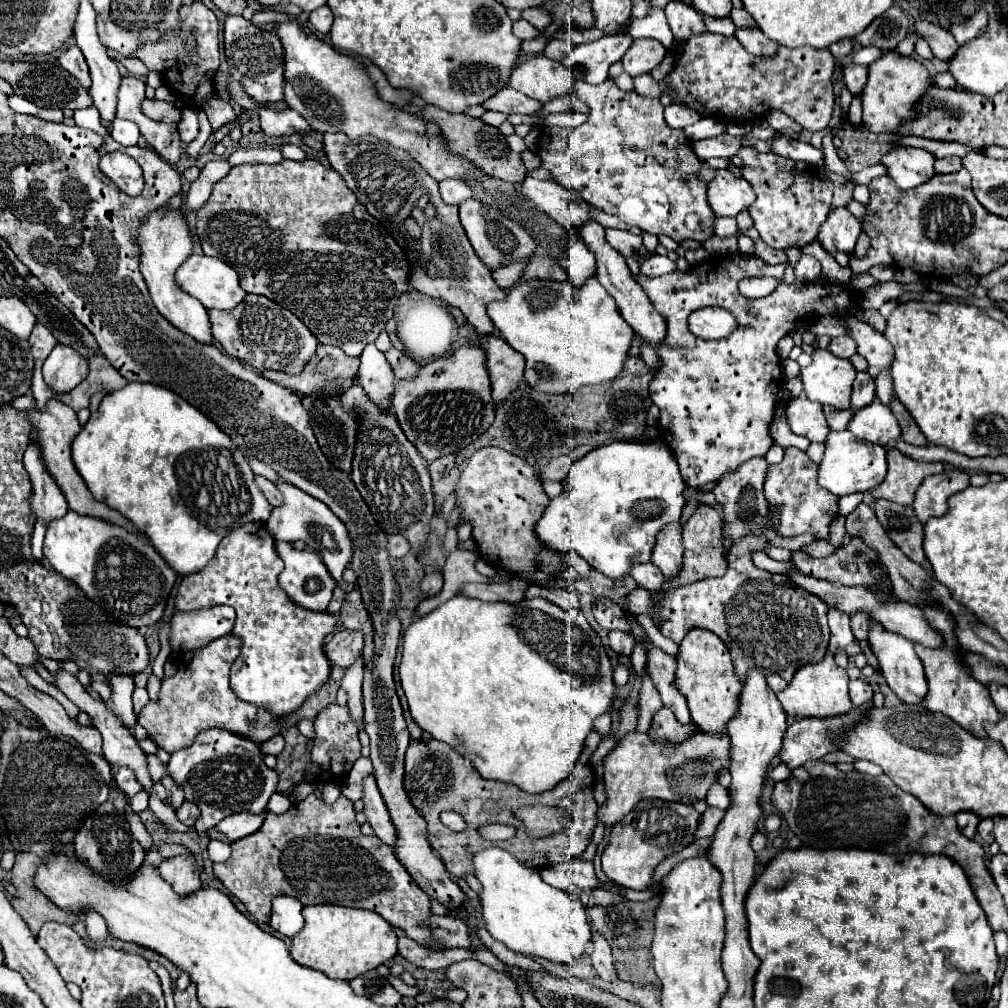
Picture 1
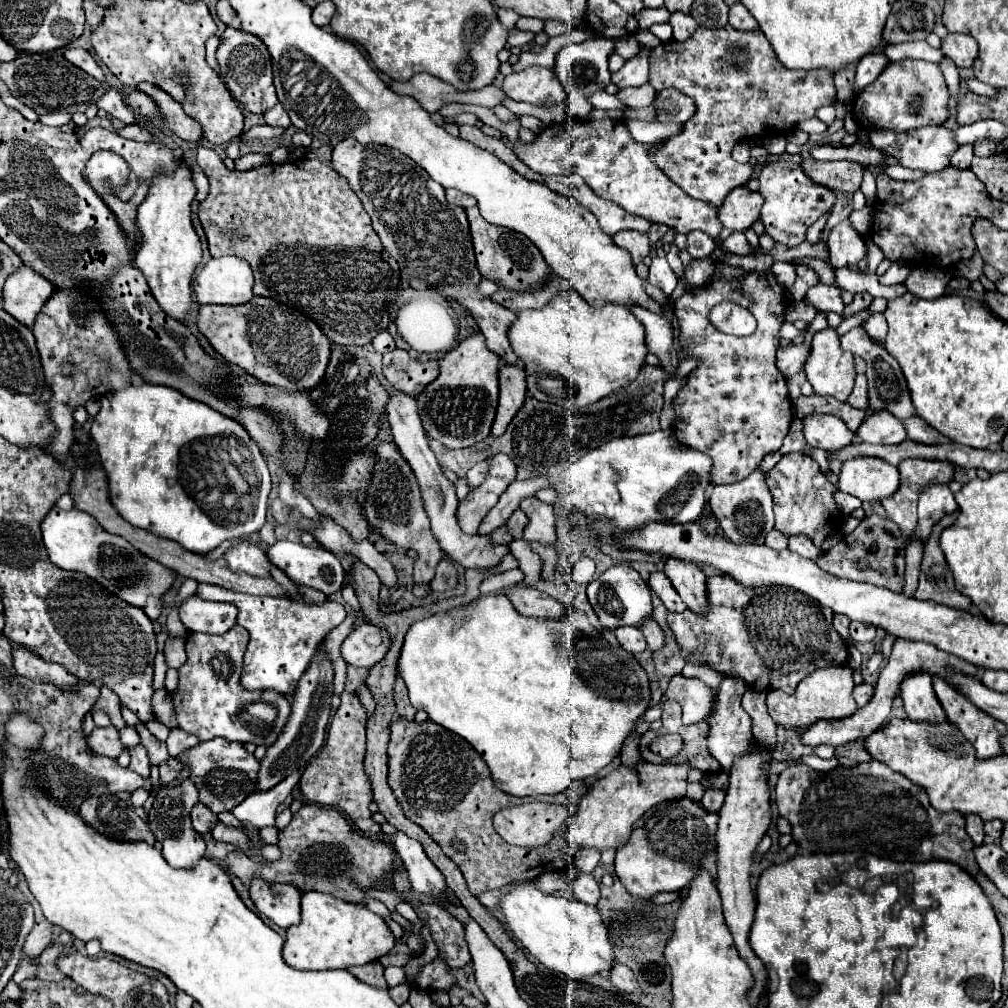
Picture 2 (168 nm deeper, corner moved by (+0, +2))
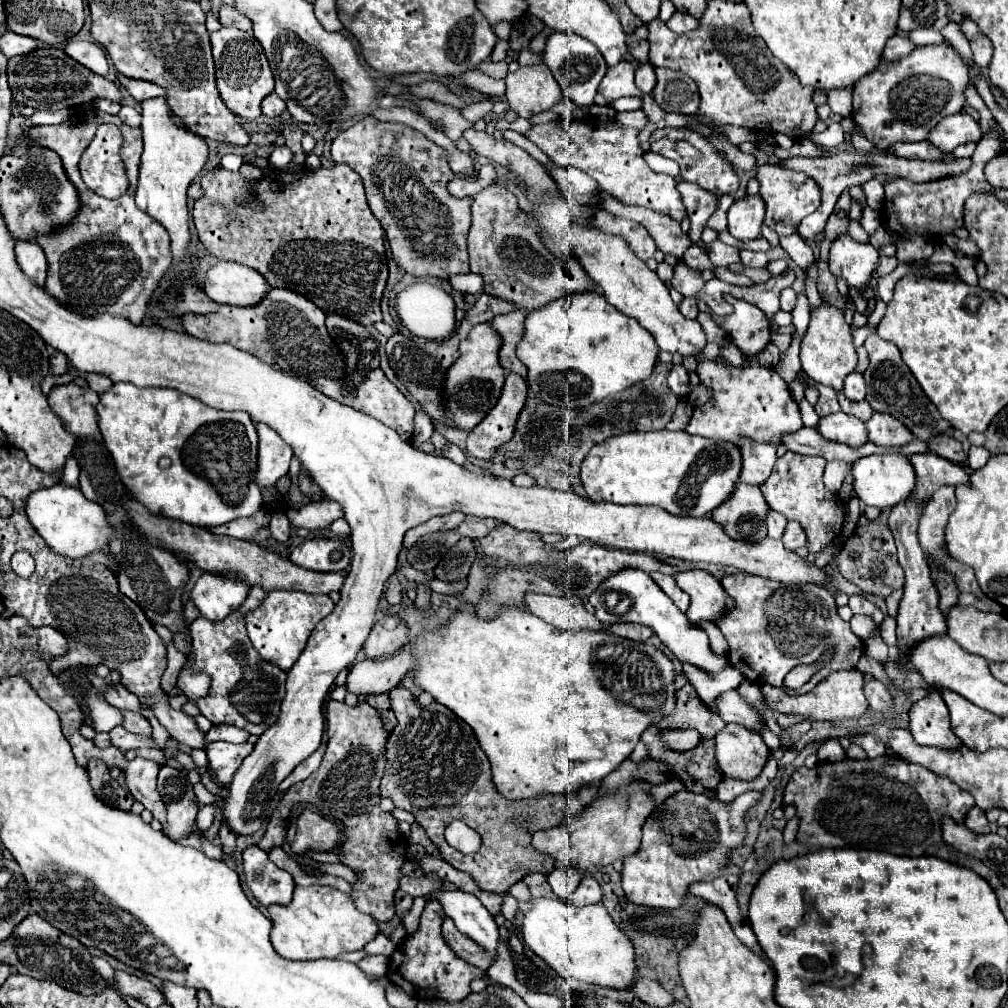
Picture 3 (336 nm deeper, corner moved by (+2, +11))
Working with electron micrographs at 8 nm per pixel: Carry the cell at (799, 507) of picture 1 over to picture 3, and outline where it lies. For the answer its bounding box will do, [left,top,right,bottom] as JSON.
[761,452,847,554]

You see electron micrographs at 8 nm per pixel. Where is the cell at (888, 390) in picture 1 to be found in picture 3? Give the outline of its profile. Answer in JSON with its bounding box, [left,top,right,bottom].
[863,334,953,444]

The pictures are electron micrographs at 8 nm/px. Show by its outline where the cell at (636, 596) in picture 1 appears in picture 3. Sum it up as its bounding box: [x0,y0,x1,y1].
[717,574,865,694]

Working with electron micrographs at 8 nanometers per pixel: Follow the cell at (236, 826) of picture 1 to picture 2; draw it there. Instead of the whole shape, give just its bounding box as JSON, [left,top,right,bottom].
[231,773,301,829]

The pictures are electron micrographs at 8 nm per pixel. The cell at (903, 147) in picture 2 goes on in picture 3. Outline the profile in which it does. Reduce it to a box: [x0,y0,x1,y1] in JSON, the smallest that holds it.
[929,112,983,152]

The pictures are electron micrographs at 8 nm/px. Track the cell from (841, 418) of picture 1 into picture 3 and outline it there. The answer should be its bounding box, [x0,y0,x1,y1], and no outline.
[839,392,873,422]

